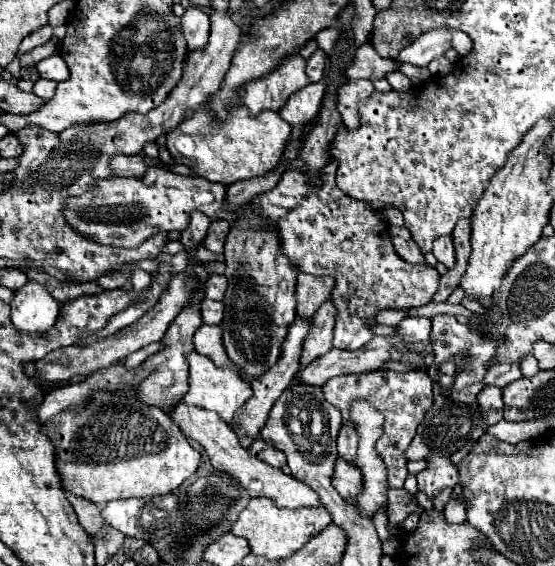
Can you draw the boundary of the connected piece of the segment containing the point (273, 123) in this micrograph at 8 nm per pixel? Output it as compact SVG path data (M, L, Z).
M239 105L229 109L225 121L217 121L211 111L203 109L203 113L197 111L167 135L167 149L175 163L187 165L195 175L213 183L231 185L269 173L281 161L289 135L291 125L283 121L277 111L263 111L253 117L247 107Z

